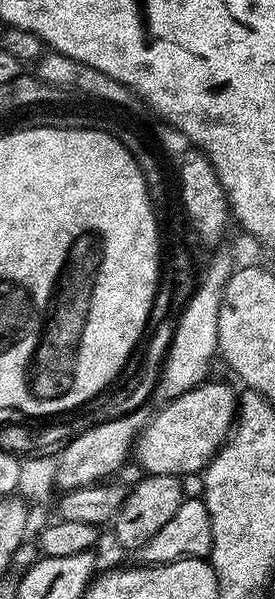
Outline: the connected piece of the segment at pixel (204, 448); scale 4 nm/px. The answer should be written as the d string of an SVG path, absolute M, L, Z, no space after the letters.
M209 379L186 394L167 401L157 416L140 429L134 445L134 460L148 474L170 474L183 478L192 472L203 473L214 454L228 439L236 419L237 393L228 384Z

